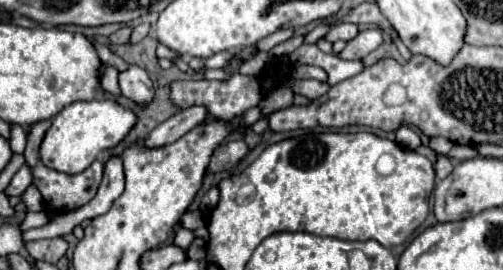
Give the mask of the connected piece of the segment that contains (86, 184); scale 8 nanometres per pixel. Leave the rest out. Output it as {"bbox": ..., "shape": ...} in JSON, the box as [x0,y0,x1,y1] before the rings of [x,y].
{"bbox":[33,161,103,213],"shape":[[[93,161],[85,171],[77,175],[65,175],[45,165],[37,165],[33,169],[33,185],[45,199],[47,209],[61,213],[73,211],[89,203],[103,179],[103,163]]]}

